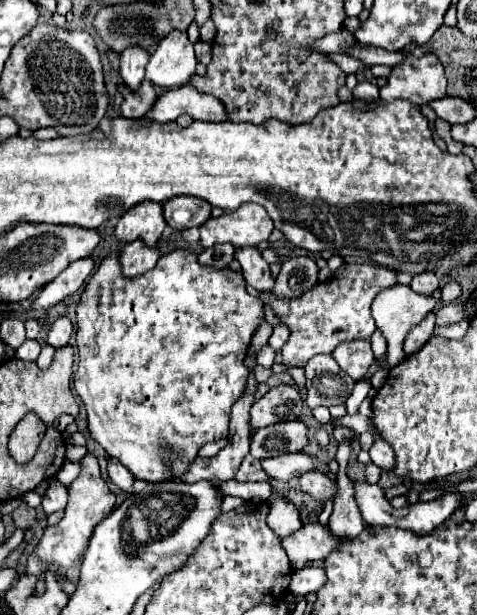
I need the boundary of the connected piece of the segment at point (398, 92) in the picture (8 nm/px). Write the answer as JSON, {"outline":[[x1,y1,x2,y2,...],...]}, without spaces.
{"outline":[[406,54,406,62,402,62,402,66,392,68,388,84,380,88,382,100,390,102,402,98,416,106,428,104,430,100,444,96,446,96,444,66,438,62,434,54,426,54,422,58,412,58,410,54]]}

